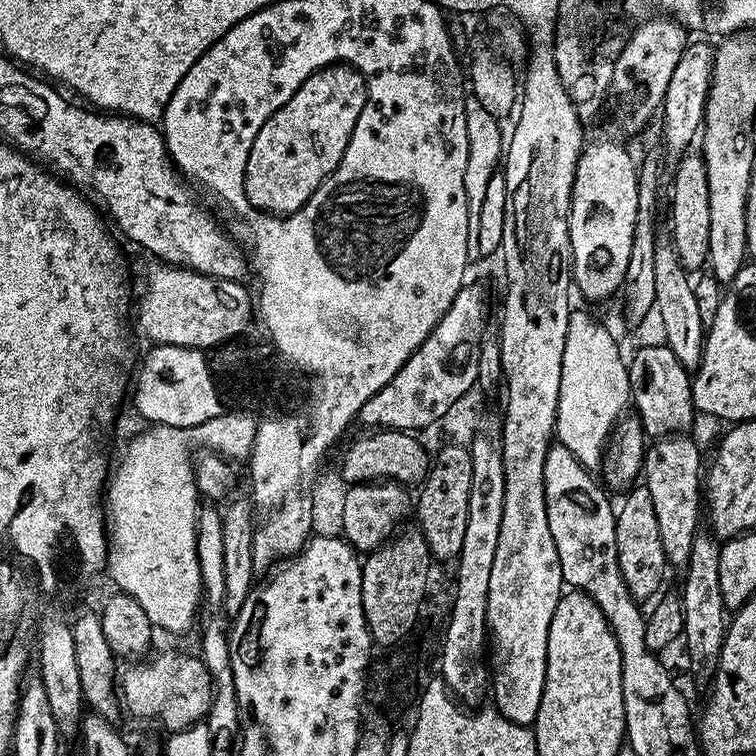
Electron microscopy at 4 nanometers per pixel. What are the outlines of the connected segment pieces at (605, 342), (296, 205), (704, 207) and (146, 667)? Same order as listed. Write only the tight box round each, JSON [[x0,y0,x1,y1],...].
[[555,310,630,470],[244,67,364,215],[670,150,709,274],[118,650,215,734]]

